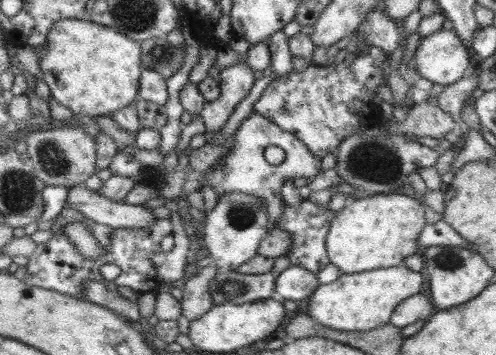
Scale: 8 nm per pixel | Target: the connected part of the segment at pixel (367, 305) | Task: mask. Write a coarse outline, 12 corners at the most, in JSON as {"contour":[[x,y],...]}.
{"contour":[[406,266],[343,274],[302,309],[342,332],[387,325],[419,294]]}

